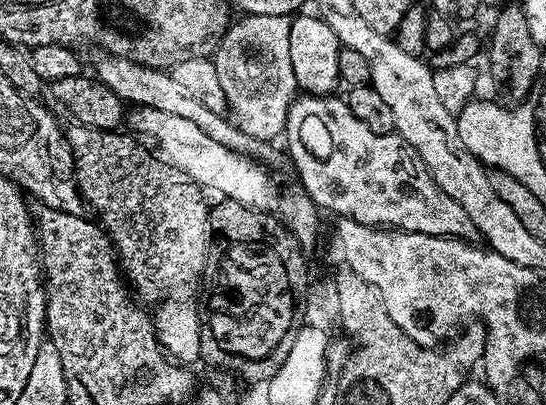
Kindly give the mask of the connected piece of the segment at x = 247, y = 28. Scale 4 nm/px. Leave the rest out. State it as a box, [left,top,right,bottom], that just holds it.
[211,16,298,142]

